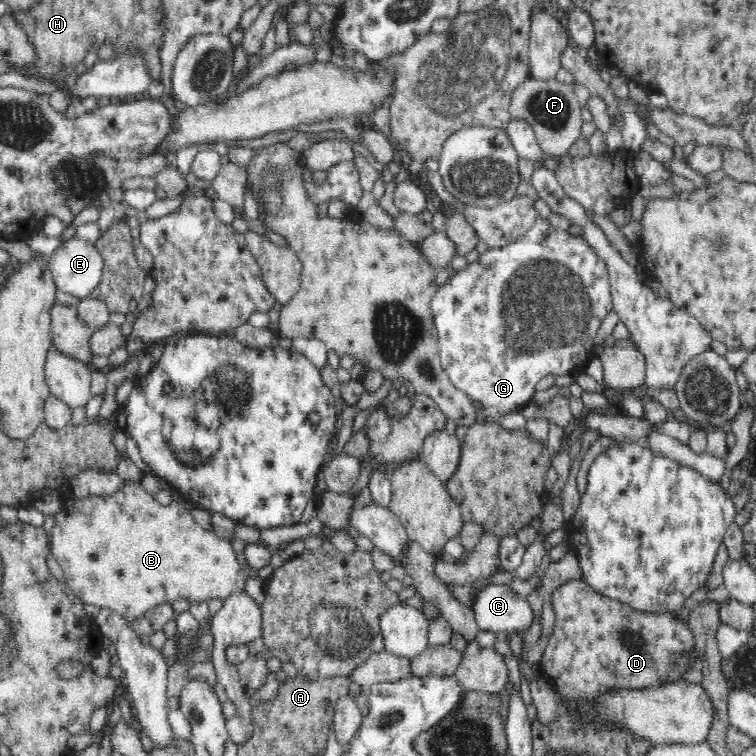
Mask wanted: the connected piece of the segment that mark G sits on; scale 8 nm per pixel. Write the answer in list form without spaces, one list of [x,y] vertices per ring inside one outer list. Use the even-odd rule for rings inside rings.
[[[540,216],[528,228],[528,232],[523,233],[514,242],[498,248],[490,247],[479,256],[477,261],[468,263],[460,271],[454,271],[454,274],[443,285],[438,286],[430,302],[430,310],[438,336],[439,358],[443,372],[456,389],[464,391],[470,401],[482,403],[482,407],[478,411],[478,418],[491,423],[497,423],[502,416],[510,415],[512,410],[520,411],[521,408],[530,404],[533,401],[536,385],[549,374],[563,376],[583,371],[593,356],[595,338],[598,335],[602,320],[614,311],[609,272],[602,257],[594,252],[592,245],[582,235],[570,235],[568,231],[561,229],[551,230],[546,219]]]

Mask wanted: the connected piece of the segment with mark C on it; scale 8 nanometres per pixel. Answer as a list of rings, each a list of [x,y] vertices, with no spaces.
[[[486,585],[473,600],[471,609],[474,611],[475,622],[478,629],[498,633],[501,631],[523,632],[530,629],[534,620],[534,612],[528,604],[526,597],[518,595],[508,585]]]

